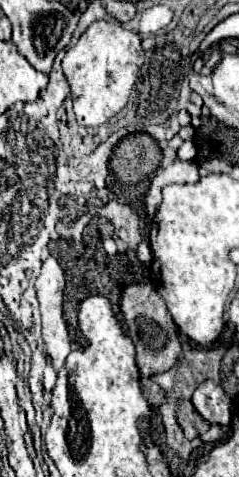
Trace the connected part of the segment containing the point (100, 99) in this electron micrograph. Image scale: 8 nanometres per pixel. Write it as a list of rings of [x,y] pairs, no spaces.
[[[95,21],[79,41],[67,49],[61,65],[71,85],[71,101],[77,123],[83,127],[97,127],[121,111],[131,95],[131,89],[145,63],[141,37],[119,23]]]

